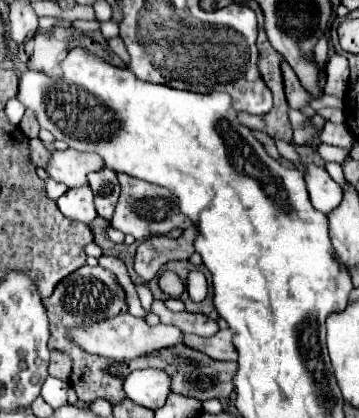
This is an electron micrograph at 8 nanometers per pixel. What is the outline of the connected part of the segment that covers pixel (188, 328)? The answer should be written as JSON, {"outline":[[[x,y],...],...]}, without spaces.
{"outline":[[[154,300],[152,312],[160,316],[162,324],[172,324],[172,326],[180,328],[182,332],[190,332],[190,334],[196,334],[196,336],[202,336],[202,338],[208,338],[208,336],[212,336],[212,334],[218,332],[218,324],[212,318],[208,318],[204,314],[170,312],[164,306],[164,302],[160,302],[160,300]]]}

